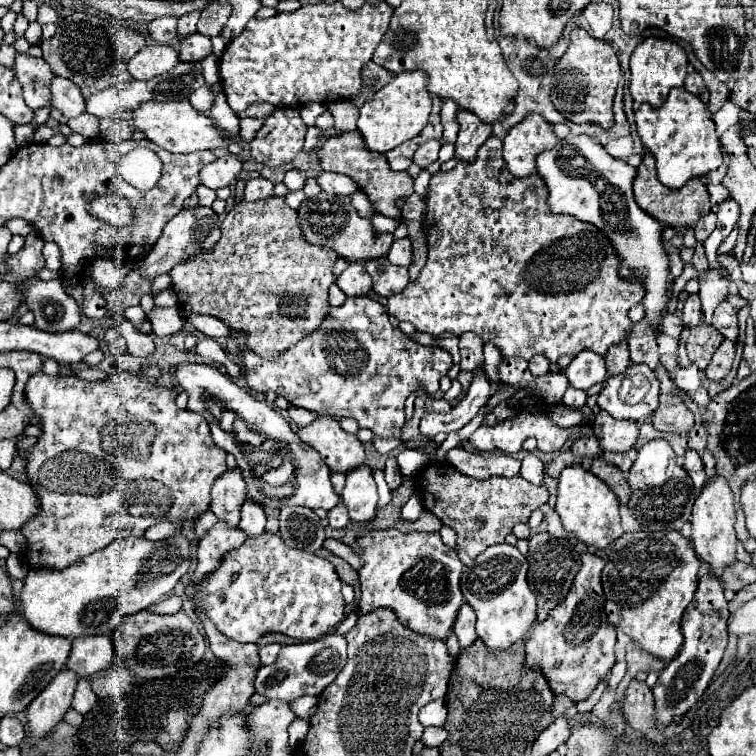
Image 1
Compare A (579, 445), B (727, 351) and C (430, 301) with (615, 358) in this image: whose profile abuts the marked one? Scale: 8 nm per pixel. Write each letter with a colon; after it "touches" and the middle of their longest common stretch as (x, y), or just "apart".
A: apart
B: apart
C: touches (613, 346)

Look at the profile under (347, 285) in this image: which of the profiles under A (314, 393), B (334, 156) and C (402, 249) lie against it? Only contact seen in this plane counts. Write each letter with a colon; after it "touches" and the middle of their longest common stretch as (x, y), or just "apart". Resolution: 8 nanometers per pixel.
A: touches (356, 295)
B: apart
C: apart

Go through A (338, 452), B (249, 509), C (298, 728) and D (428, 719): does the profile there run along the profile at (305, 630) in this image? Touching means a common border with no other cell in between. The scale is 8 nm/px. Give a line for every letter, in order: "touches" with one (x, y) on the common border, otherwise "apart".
A: apart
B: touches (256, 535)
C: apart
D: apart

